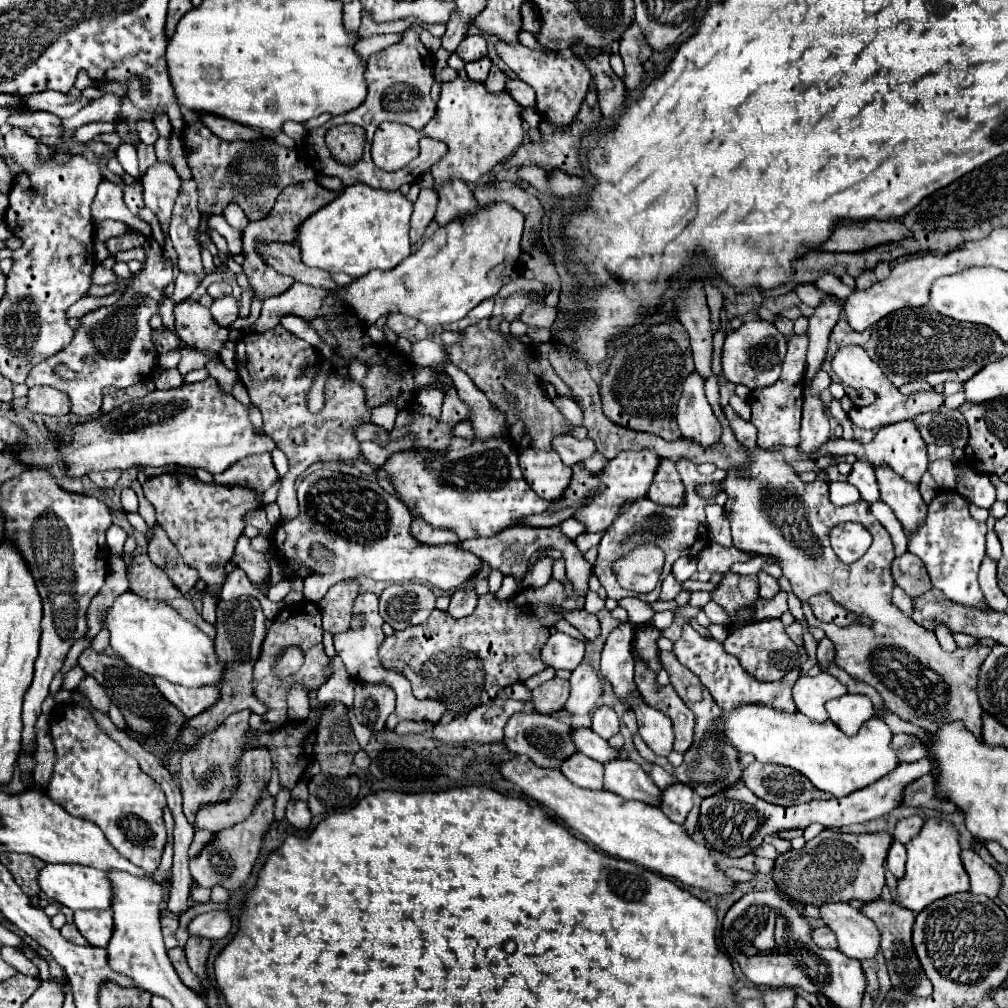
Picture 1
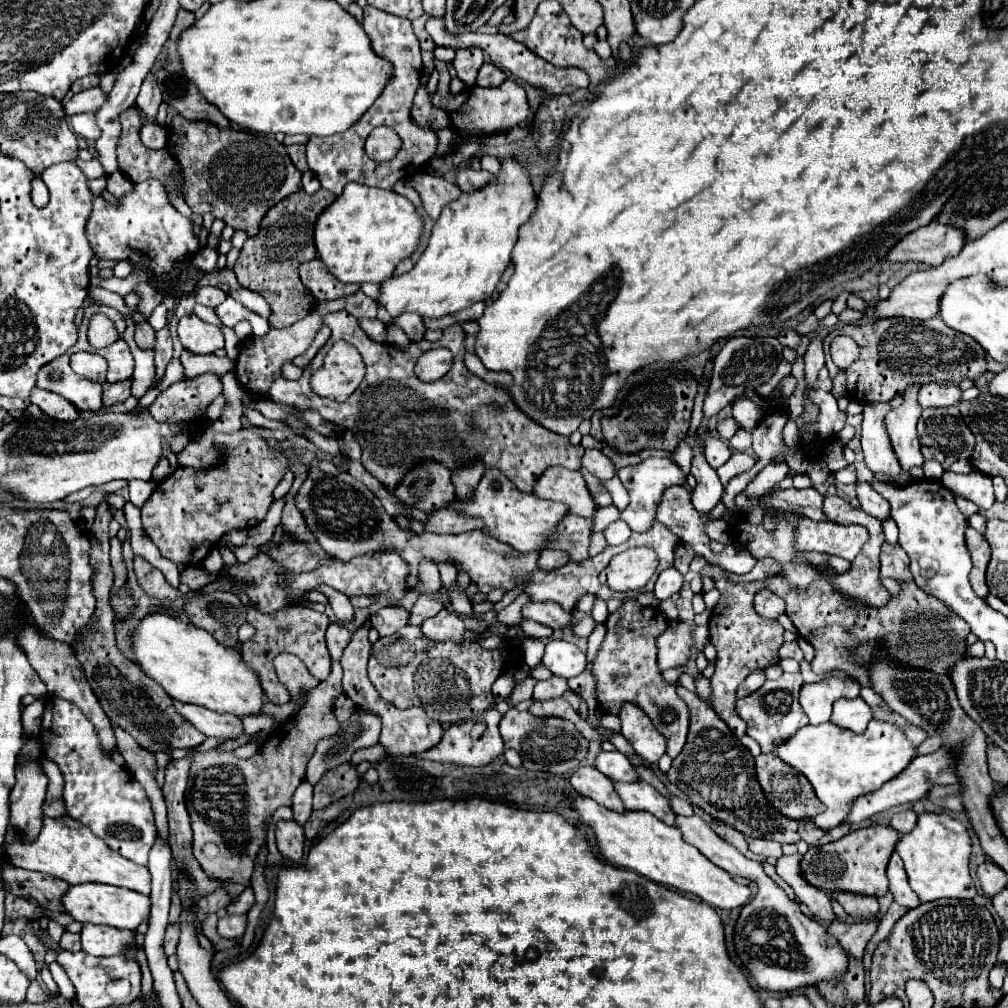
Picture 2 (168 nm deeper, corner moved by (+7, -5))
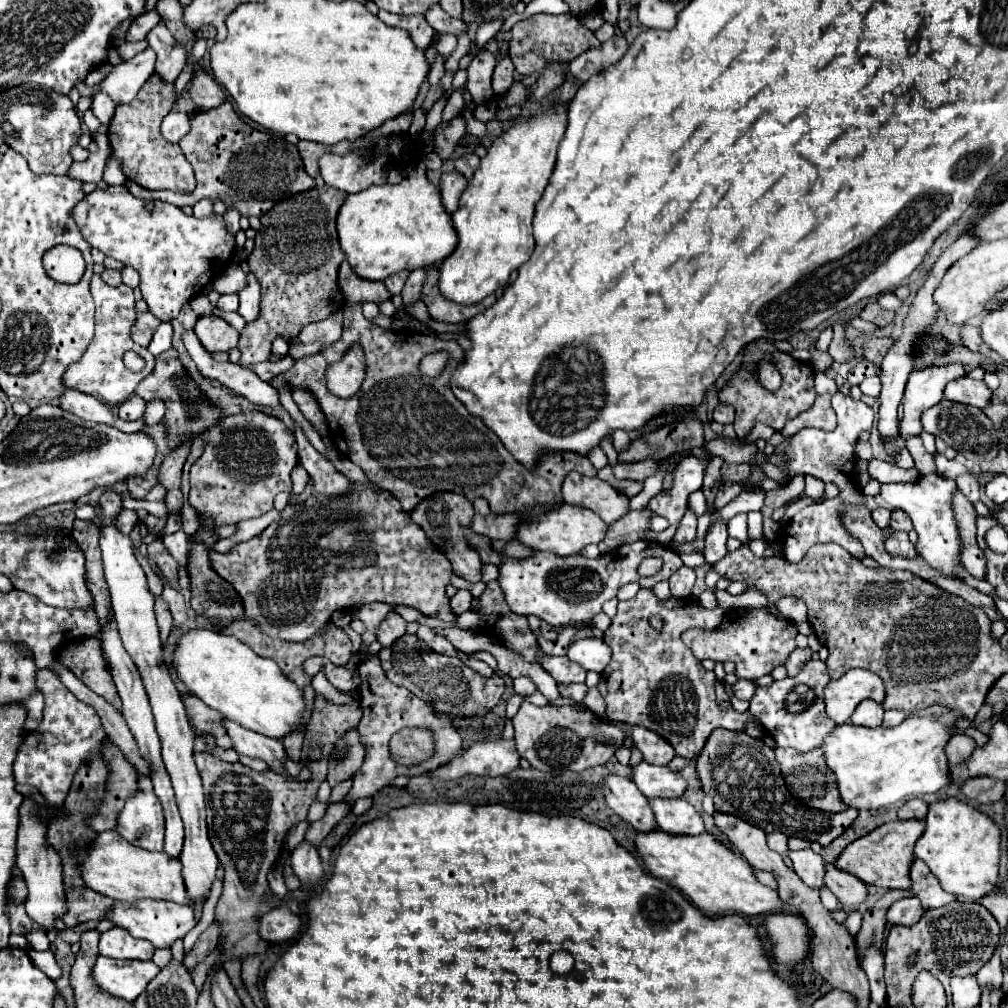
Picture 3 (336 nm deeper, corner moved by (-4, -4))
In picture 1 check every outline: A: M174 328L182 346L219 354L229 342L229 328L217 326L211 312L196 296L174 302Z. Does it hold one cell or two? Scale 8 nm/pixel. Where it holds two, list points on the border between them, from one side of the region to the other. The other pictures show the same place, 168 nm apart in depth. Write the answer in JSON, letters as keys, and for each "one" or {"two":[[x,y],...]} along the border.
{"A":"one"}

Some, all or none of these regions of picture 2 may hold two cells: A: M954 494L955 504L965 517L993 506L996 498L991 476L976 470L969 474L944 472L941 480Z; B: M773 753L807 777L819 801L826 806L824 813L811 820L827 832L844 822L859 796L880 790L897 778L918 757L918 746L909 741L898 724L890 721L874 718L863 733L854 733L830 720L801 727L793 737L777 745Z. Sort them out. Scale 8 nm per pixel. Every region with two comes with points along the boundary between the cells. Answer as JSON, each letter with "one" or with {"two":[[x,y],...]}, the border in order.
{"A":{"two":[[954,494],[961,494],[968,498],[980,509]]},"B":"one"}

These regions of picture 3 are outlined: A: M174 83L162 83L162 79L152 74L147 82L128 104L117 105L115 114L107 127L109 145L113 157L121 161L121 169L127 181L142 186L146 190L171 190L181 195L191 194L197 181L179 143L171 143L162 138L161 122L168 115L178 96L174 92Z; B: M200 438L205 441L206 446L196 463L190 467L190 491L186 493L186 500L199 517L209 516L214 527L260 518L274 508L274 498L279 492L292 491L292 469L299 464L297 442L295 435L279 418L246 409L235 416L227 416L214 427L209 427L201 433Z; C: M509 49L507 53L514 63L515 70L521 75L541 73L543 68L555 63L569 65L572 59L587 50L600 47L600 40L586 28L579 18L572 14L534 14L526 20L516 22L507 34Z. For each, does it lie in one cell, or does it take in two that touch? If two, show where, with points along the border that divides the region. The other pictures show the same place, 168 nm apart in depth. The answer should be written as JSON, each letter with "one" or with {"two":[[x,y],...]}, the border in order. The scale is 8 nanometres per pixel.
{"A":"one","B":"one","C":"one"}

